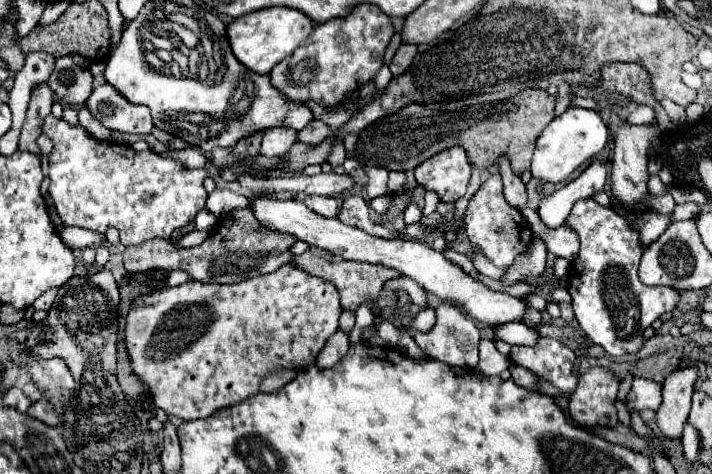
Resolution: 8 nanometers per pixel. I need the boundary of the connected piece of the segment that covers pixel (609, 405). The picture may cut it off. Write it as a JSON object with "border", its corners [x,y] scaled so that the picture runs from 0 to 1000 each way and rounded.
{"border":[[[833,774],[813,795],[813,812],[799,842],[799,876],[819,905],[869,897],[864,838],[869,800],[853,778]]]}

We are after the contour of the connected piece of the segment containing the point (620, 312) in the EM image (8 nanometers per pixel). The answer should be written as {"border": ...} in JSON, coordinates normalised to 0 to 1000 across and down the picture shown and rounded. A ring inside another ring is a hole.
{"border":[[[833,420],[810,424],[794,475],[802,479],[816,508],[813,542],[799,576],[799,618],[816,694],[861,753],[897,745],[906,724],[903,698],[931,656],[951,648],[954,618],[945,605],[909,605],[897,593],[895,563],[903,538],[897,496],[883,483],[878,462],[858,437],[847,437]]]}

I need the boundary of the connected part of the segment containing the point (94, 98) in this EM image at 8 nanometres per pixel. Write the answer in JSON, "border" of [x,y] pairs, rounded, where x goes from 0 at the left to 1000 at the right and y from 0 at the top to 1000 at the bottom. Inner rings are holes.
{"border":[[[150,175],[131,188],[119,222],[128,243],[156,276],[206,285],[215,272],[209,230],[201,222],[181,217]]]}

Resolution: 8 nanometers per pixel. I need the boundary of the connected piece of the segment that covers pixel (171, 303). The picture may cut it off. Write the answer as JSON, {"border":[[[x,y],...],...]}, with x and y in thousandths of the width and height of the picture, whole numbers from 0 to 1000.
{"border":[[[397,559],[395,568],[389,568],[386,576],[375,576],[375,580],[364,580],[358,589],[347,589],[338,597],[327,597],[327,601],[305,601],[305,597],[282,597],[282,593],[263,593],[251,605],[229,605],[226,614],[218,614],[212,622],[201,622],[190,635],[190,643],[181,652],[178,665],[178,686],[176,686],[176,736],[181,745],[184,757],[184,774],[187,787],[195,795],[195,804],[206,816],[206,825],[215,838],[215,850],[223,863],[232,863],[237,876],[254,884],[254,888],[268,888],[268,884],[282,884],[282,880],[294,880],[296,871],[313,863],[313,859],[324,859],[338,850],[347,838],[355,838],[361,829],[381,829],[395,821],[397,812],[403,812],[406,804],[414,800],[414,791],[426,778],[431,778],[431,770],[440,770],[445,757],[445,745],[454,736],[454,728],[459,724],[459,715],[476,694],[476,669],[479,669],[479,639],[476,639],[476,614],[471,610],[471,601],[454,593],[451,584],[440,584],[423,568],[414,568],[412,559]]]}

